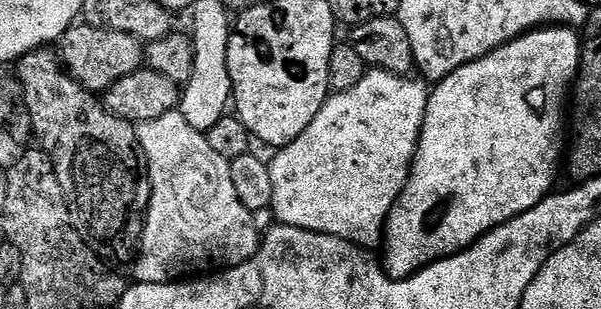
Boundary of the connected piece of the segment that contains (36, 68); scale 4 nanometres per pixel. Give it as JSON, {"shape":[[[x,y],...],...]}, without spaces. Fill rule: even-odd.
{"shape":[[[41,49],[26,53],[18,61],[19,67],[18,78],[26,93],[32,130],[35,138],[40,138],[39,146],[52,158],[72,228],[105,263],[131,264],[138,254],[140,239],[144,236],[144,216],[148,214],[148,202],[152,200],[152,182],[138,146],[136,127],[126,119],[108,114],[108,108],[103,102],[64,70],[62,60],[55,50]]]}

